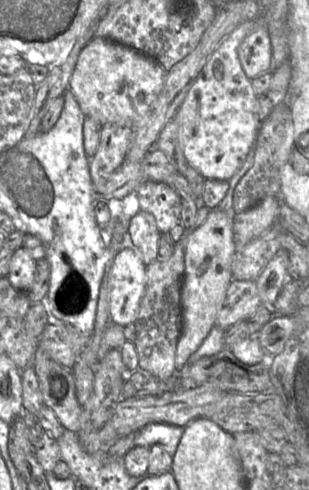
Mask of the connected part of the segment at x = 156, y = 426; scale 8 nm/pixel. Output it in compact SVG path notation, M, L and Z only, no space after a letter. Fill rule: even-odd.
M162 422L150 423L141 428L133 441L133 446L151 447L159 443L173 456L184 432L184 426Z

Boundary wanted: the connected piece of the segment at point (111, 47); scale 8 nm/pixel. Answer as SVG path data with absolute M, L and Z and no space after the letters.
M93 38L81 51L69 82L85 117L97 118L102 125L115 123L136 128L160 94L167 72L151 57L128 46L104 38Z

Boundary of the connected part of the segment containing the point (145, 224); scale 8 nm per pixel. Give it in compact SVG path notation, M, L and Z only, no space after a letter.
M139 210L128 227L129 245L139 254L147 266L158 258L161 233L152 214Z

